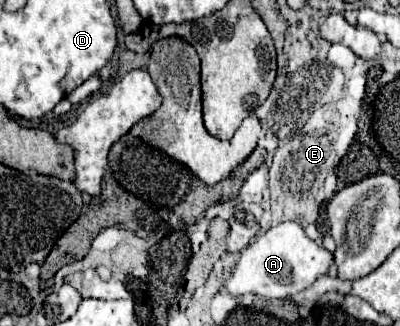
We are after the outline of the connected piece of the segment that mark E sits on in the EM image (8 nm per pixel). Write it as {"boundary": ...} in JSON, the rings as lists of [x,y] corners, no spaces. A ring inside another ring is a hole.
{"boundary":[[[329,43],[325,59],[327,61],[309,61],[309,65],[301,65],[301,69],[285,69],[285,57],[281,57],[281,73],[277,73],[273,89],[267,101],[255,109],[257,117],[269,117],[269,127],[279,137],[279,147],[274,135],[267,135],[257,144],[273,156],[274,143],[277,148],[269,169],[273,225],[297,221],[307,227],[317,221],[319,207],[337,193],[337,165],[357,131],[367,71],[373,61],[361,59],[339,43]]]}

